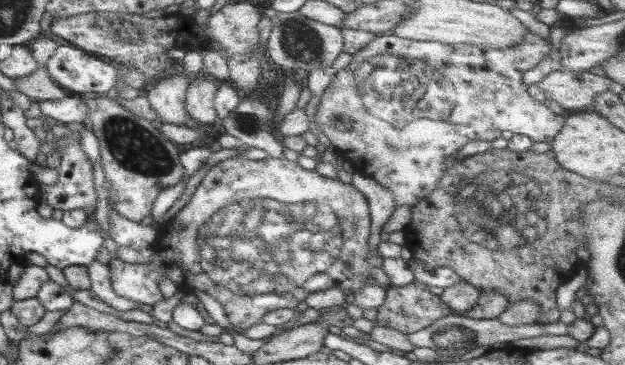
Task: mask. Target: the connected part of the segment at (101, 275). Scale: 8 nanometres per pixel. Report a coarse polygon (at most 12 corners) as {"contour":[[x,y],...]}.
{"contour":[[107,264],[87,267],[89,291],[107,306],[122,311],[137,303],[112,291]]}

